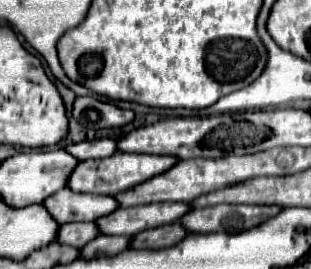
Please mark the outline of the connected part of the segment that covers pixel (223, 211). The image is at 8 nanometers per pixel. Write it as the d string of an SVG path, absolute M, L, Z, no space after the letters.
M217 204L209 208L191 210L185 214L181 226L189 230L189 234L205 234L205 232L227 232L235 234L241 230L249 230L273 216L271 206L247 206L247 204Z

